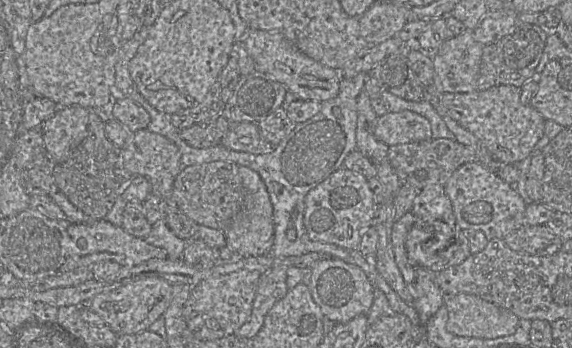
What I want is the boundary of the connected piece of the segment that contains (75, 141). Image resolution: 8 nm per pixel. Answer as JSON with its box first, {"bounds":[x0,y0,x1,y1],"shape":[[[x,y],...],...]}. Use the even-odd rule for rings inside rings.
{"bounds":[41,105,90,164],"shape":[[[80,105],[60,106],[41,125],[44,147],[54,164],[65,161],[84,140],[90,111]]]}

